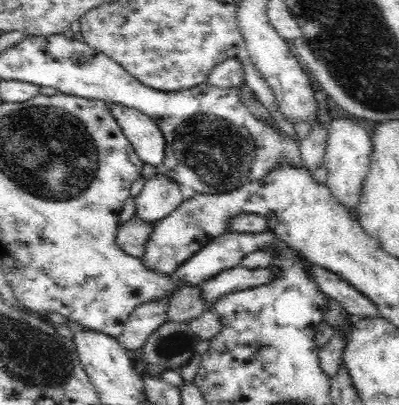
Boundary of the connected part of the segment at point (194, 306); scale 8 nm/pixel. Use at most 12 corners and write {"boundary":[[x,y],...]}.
{"boundary":[[185,285],[168,303],[169,322],[189,323],[209,311],[200,286]]}

